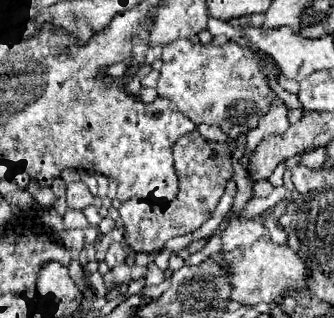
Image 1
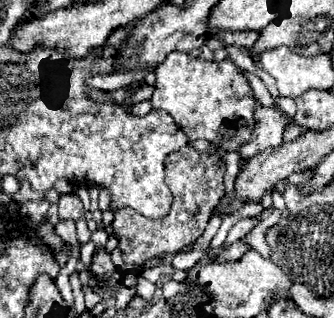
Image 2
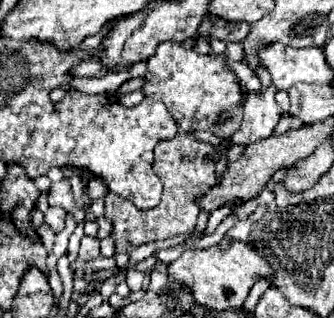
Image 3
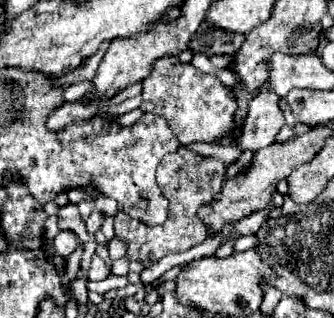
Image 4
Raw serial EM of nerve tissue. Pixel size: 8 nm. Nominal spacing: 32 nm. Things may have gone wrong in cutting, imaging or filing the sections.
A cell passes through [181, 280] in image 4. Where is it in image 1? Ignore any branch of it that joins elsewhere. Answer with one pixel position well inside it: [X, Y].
[262, 275]

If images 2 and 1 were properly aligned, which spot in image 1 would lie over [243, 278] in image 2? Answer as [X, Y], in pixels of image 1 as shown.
[255, 262]

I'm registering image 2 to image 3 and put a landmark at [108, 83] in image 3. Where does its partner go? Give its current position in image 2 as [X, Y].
[115, 94]

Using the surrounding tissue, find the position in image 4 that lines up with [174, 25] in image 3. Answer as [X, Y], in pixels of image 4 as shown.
[169, 40]

